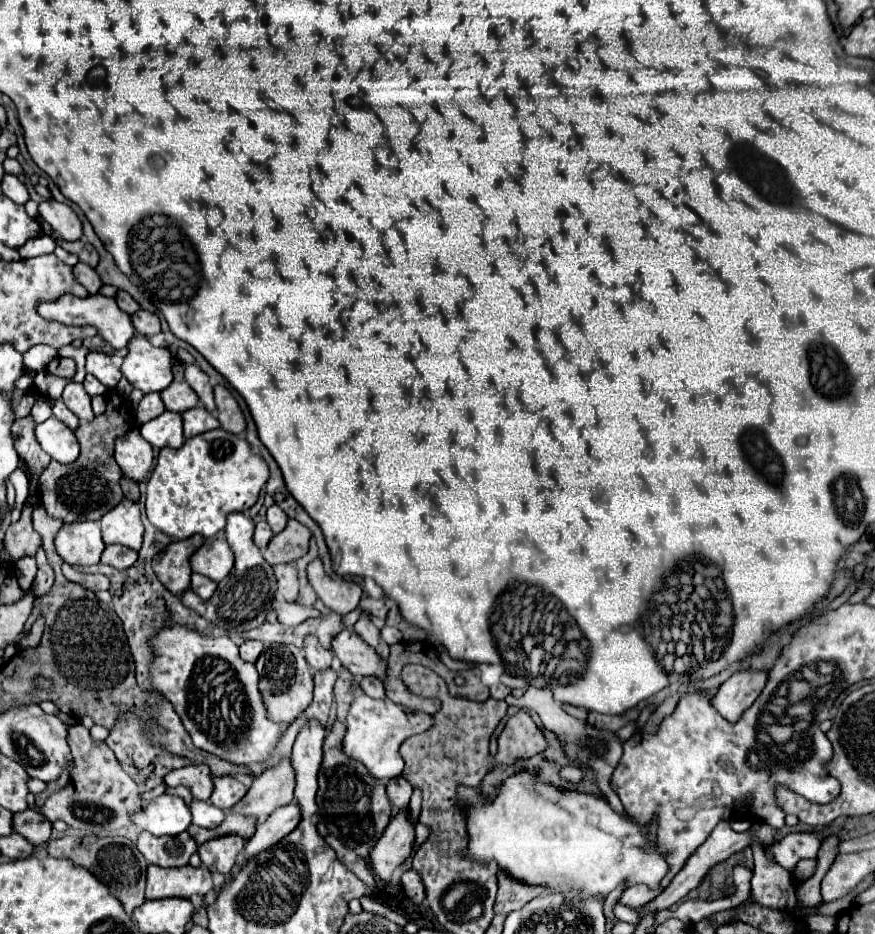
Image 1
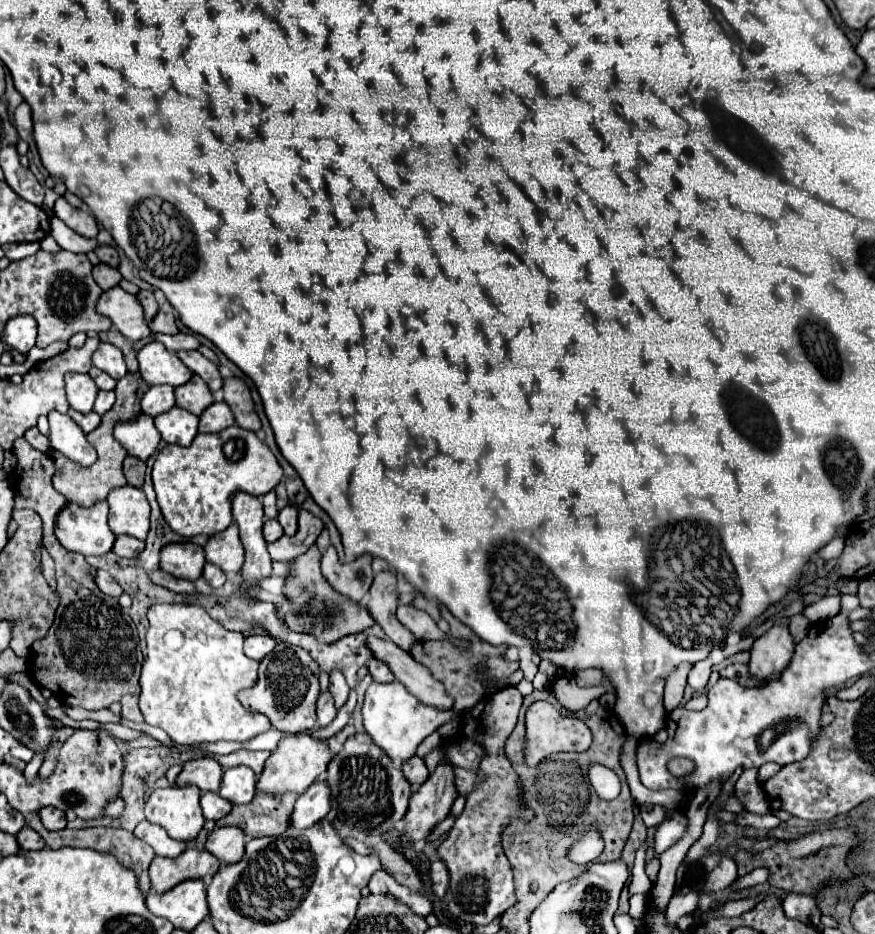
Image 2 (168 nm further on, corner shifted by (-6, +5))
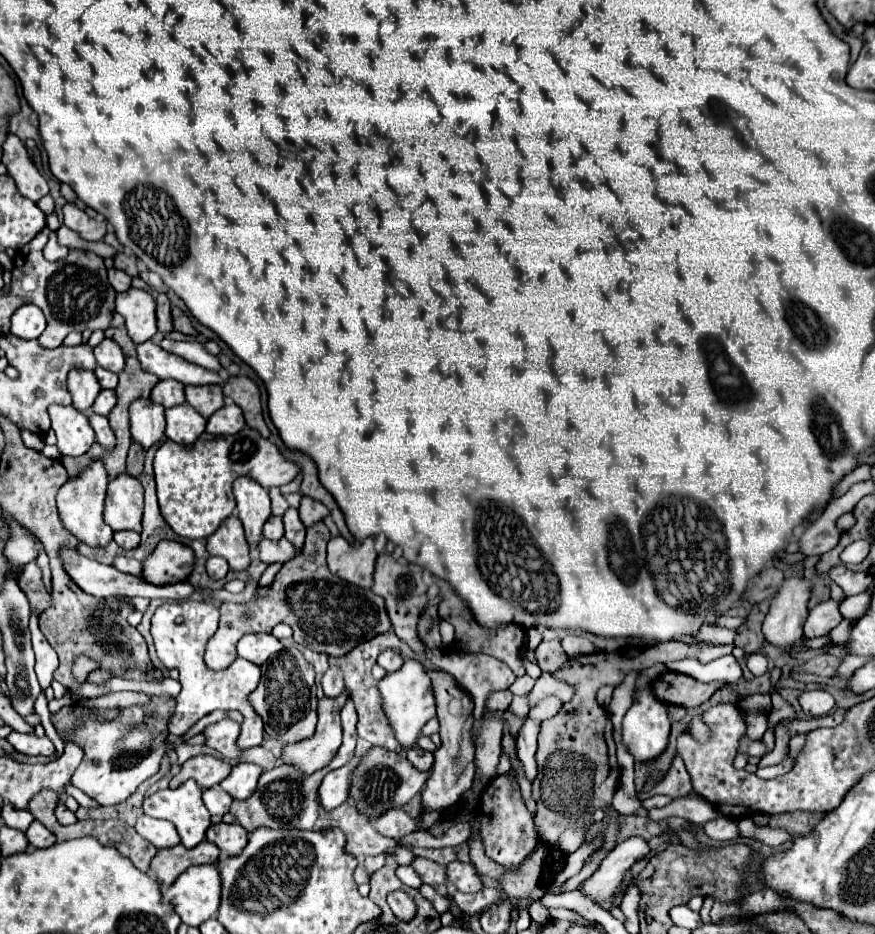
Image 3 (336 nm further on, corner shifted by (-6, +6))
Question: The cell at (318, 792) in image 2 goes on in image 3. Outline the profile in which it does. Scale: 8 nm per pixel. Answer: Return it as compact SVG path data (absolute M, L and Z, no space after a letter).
M346 764L338 770L332 770L322 780L318 794L320 794L320 804L324 806L324 810L334 810L336 806L340 806L342 802L348 800L354 768L356 768L356 764Z

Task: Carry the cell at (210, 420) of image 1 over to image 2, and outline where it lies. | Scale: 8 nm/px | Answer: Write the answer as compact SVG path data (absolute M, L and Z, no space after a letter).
M220 401L220 403L212 403L202 415L200 415L200 425L198 431L200 433L220 433L222 429L234 425L234 415L230 411L230 407Z

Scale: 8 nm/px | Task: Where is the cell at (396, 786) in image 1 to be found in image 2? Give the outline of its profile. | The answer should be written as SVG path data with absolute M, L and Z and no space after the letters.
M416 755L412 759L408 759L406 763L402 763L402 773L404 777L410 781L410 785L416 789L420 787L426 779L428 779L428 771L426 771L426 765L422 759L418 759Z

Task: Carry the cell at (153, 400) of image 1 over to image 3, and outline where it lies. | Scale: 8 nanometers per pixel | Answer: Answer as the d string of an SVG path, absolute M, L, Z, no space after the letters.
M172 378L170 380L160 380L154 386L150 400L162 404L164 408L172 408L172 406L178 406L178 404L184 404L186 402L184 384L178 382L178 380L172 380Z

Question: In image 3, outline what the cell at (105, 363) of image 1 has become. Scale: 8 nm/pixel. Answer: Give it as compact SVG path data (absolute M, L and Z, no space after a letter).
M104 338L96 348L94 348L94 356L98 360L98 366L110 370L110 372L116 372L120 374L124 370L124 354L120 350L120 346L110 340L110 338Z

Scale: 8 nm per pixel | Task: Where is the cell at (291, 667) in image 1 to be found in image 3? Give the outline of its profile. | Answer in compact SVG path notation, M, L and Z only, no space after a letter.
M286 648L282 654L274 654L262 664L262 680L254 694L250 694L250 702L258 708L258 714L264 720L264 730L268 736L282 744L294 744L310 738L316 730L316 684L314 684L314 668L304 660L298 648Z

